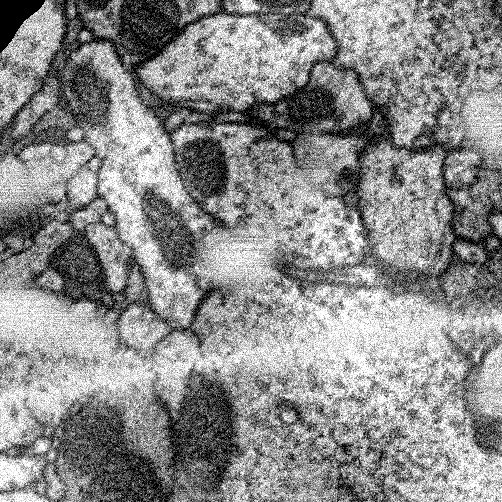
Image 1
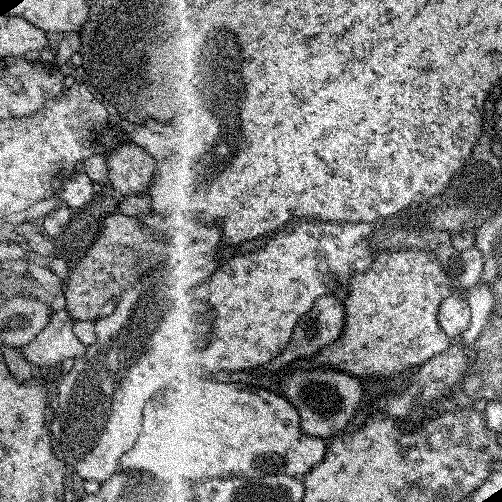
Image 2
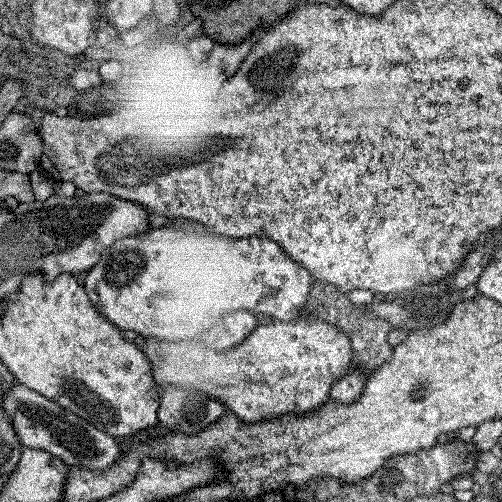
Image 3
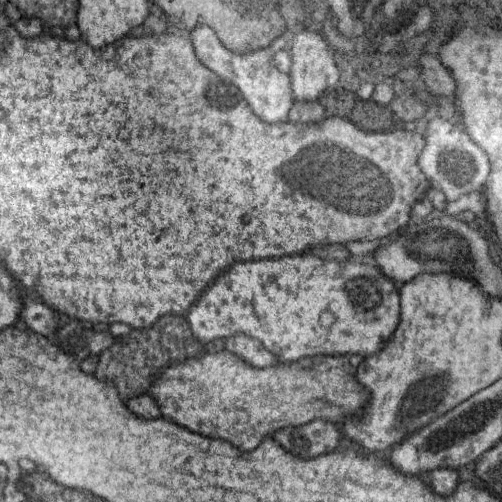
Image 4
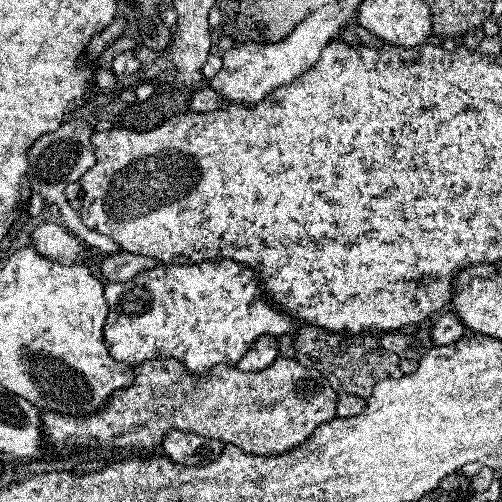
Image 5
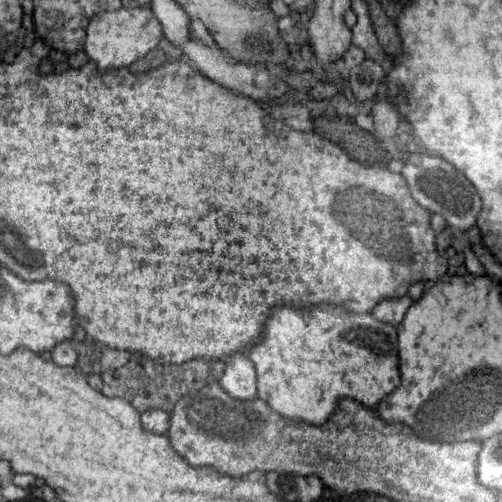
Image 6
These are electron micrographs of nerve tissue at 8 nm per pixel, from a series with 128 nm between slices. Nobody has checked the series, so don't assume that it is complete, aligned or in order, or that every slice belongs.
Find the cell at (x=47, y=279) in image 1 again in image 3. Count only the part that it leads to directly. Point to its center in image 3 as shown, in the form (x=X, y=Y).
(x=81, y=80)

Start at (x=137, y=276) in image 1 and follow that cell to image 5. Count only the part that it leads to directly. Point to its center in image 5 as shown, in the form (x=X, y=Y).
(x=207, y=100)

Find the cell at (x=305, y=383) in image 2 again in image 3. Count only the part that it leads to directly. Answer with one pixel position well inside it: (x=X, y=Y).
(x=188, y=412)

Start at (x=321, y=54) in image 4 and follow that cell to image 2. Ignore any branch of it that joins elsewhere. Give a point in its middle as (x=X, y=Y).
(x=132, y=170)

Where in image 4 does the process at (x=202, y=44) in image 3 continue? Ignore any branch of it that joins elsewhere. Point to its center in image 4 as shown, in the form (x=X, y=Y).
(x=282, y=61)

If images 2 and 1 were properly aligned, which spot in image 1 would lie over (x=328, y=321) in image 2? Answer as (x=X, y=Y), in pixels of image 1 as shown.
(x=333, y=168)

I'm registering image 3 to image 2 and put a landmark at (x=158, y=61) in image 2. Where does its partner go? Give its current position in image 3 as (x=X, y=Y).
(x=248, y=3)

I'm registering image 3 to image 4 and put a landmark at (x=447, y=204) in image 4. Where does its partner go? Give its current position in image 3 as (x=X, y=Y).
(x=34, y=187)

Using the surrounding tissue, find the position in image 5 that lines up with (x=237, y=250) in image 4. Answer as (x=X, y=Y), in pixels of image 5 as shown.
(x=264, y=250)

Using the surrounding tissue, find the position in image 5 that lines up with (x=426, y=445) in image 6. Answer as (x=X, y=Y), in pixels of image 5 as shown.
(x=70, y=410)

